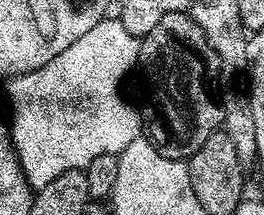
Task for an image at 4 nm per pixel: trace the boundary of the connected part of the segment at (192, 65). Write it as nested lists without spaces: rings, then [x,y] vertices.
[[[163,37],[155,49],[140,52],[137,74],[144,81],[143,97],[147,105],[138,106],[141,129],[165,159],[187,161],[197,147],[209,139],[209,135],[220,132],[223,124],[223,107],[211,98],[207,90],[207,69],[203,61],[191,49],[179,41]]]

